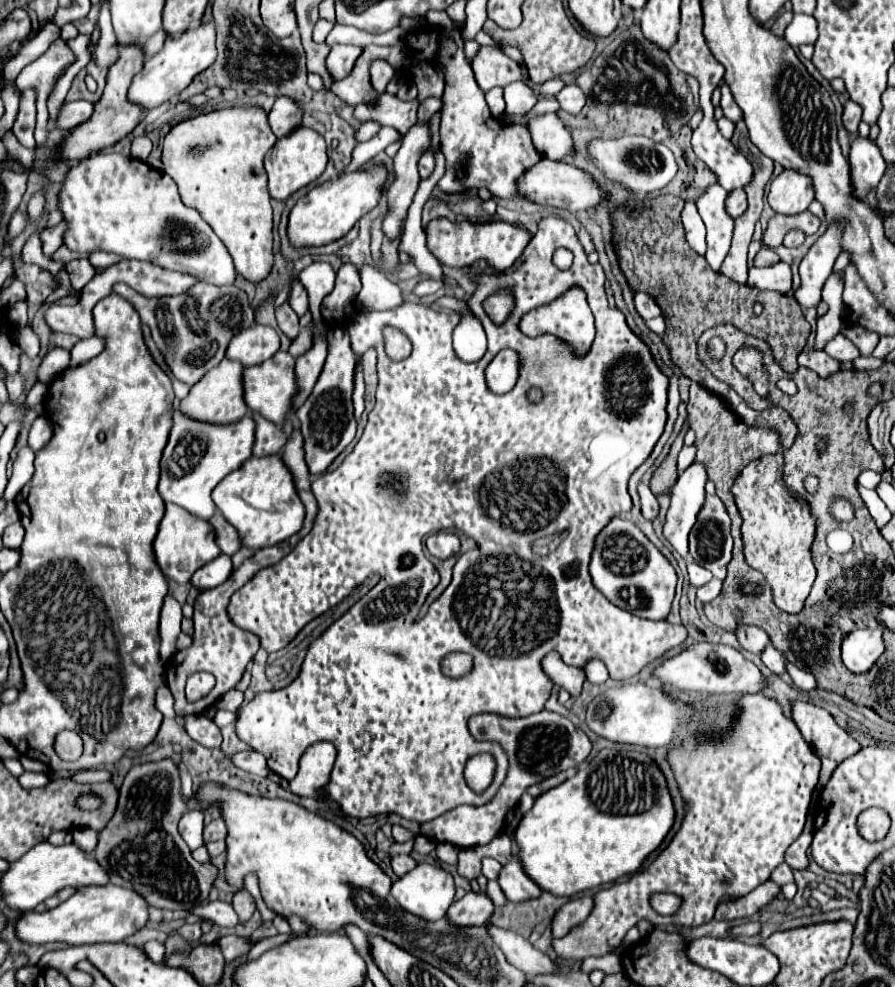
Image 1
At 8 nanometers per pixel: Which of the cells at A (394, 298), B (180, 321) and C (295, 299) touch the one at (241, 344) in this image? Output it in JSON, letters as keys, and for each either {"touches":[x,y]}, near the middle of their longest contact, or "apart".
{"A":"apart","B":{"touches":[234,335]},"C":"apart"}

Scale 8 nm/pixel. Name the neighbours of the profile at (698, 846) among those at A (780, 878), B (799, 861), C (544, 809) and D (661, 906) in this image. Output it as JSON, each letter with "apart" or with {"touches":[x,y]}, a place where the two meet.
{"A":{"touches":[774,869]},"B":{"touches":[797,838]},"C":{"touches":[626,877]},"D":{"touches":[665,892]}}

